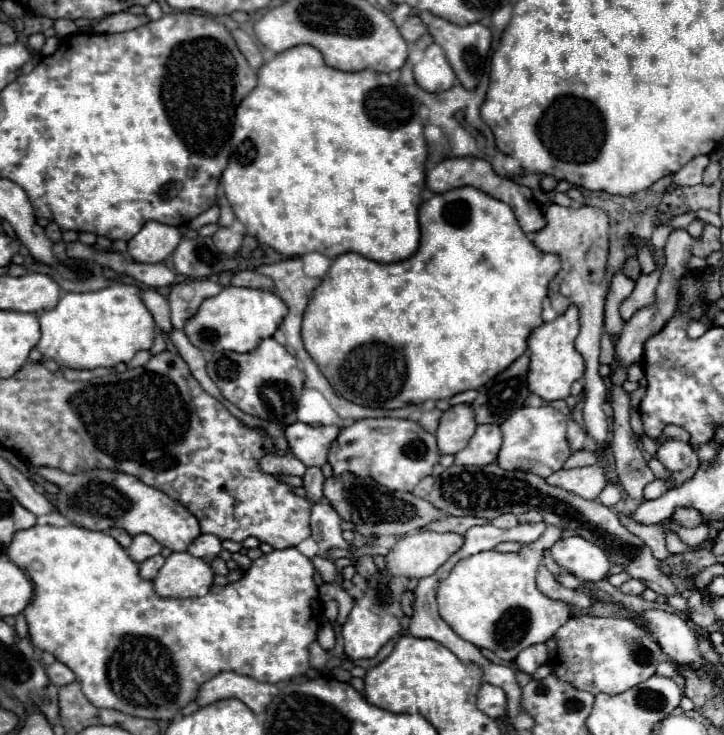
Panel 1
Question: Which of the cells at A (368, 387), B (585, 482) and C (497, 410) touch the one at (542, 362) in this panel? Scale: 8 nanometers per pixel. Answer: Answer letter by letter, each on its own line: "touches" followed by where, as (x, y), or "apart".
A: touches (531, 332)
B: apart
C: touches (527, 371)

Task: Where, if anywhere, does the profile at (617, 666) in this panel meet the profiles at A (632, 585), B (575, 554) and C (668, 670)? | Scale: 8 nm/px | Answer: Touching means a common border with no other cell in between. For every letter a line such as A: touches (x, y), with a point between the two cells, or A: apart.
A: apart
B: apart
C: touches (658, 664)

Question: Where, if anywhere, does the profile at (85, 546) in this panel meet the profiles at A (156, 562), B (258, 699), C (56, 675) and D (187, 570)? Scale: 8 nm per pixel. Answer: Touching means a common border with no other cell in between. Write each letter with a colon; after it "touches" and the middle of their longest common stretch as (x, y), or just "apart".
A: touches (141, 576)
B: touches (234, 672)
C: touches (68, 667)
D: touches (177, 598)

